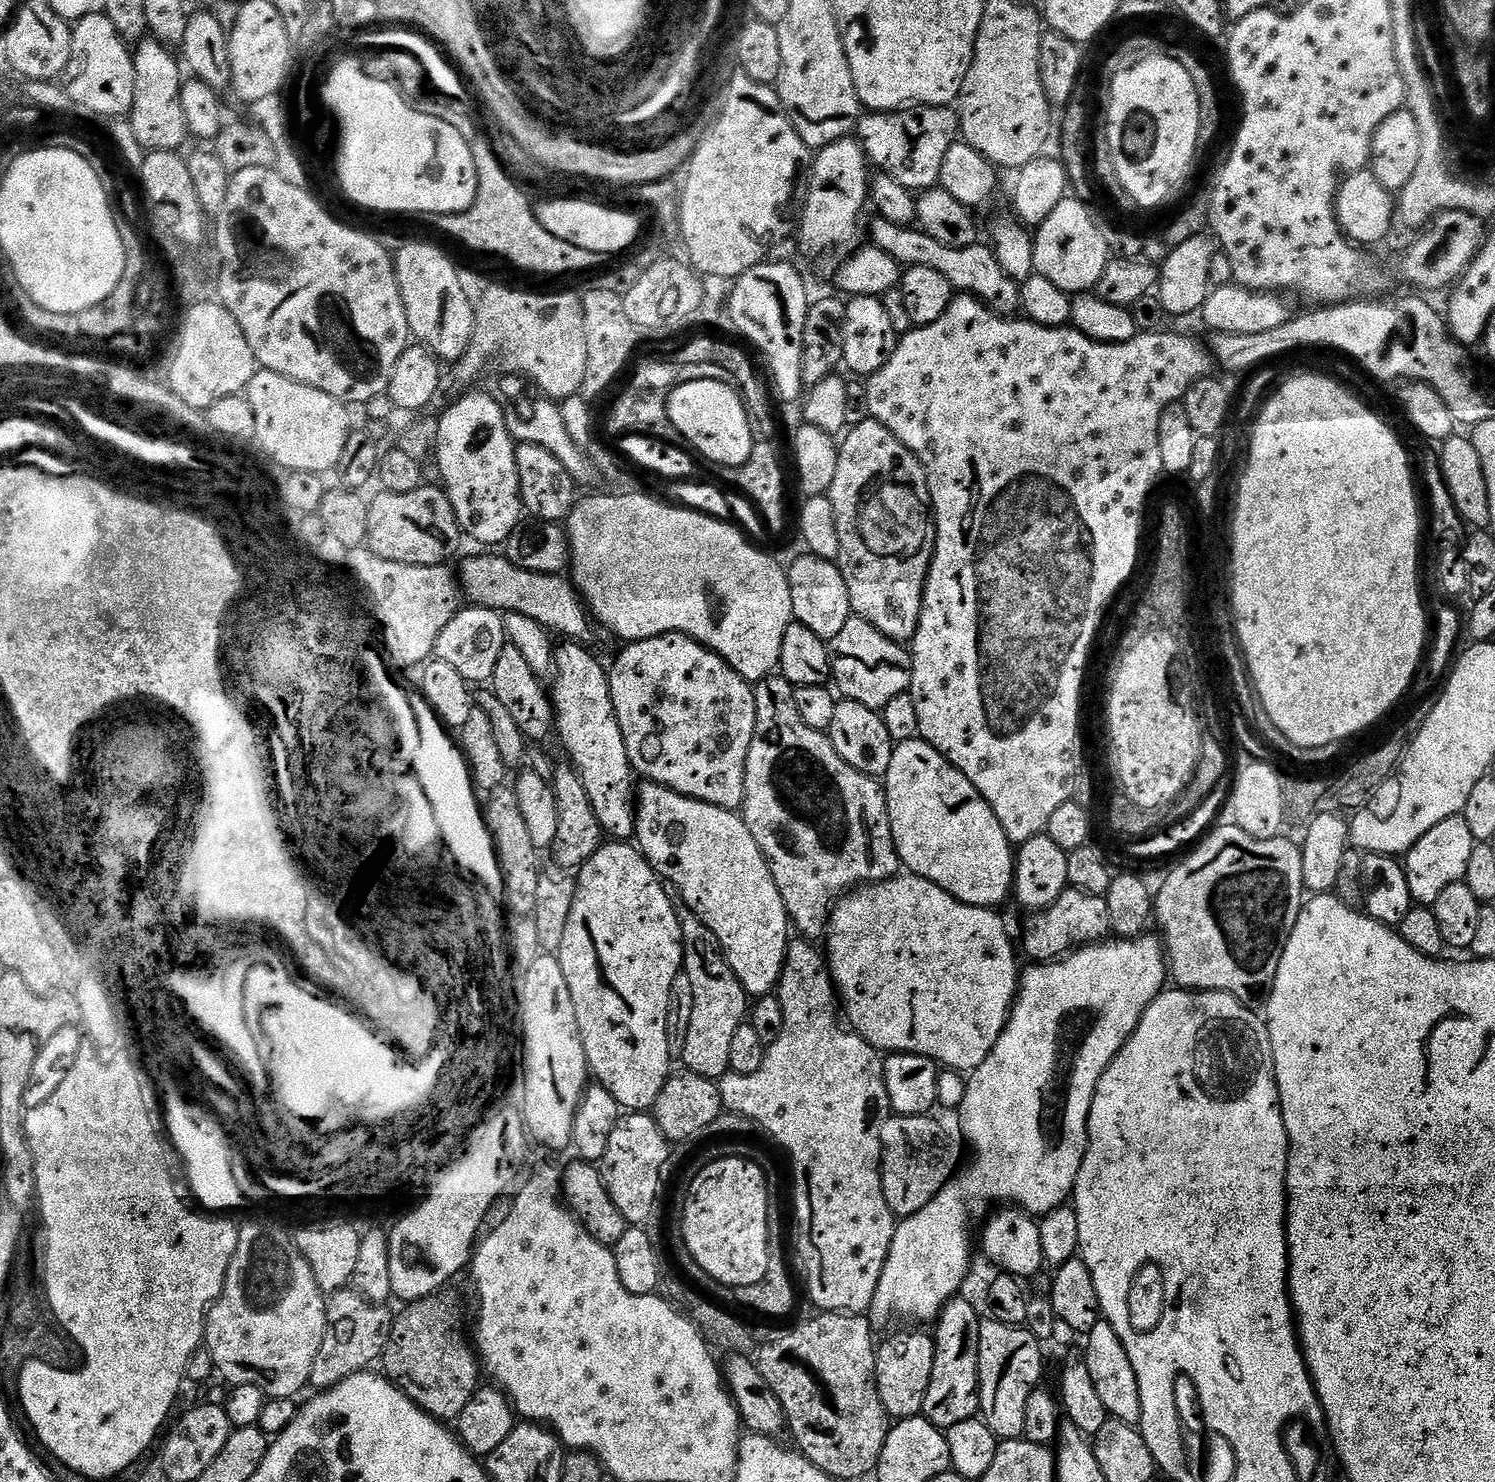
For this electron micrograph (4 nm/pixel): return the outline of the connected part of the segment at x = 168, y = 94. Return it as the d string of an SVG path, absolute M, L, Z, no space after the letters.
M144 38L135 45L134 102L130 113L130 125L138 144L145 153L176 152L189 139L186 120L183 118L180 87L182 64L171 56L169 47L153 38Z

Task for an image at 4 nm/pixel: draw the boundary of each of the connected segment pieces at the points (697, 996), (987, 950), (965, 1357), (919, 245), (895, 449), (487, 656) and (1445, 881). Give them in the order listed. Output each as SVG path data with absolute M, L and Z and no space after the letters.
M681 907L678 915L684 939L682 974L690 978L690 990L694 990L694 1006L690 1010L690 1030L686 1030L682 1063L689 1072L719 1081L720 1077L729 1075L730 1045L738 1026L742 1026L749 1015L750 997L738 982L734 970L730 970L712 931L686 907Z
M897 874L890 880L881 880L878 884L866 884L847 894L832 905L827 915L826 961L832 975L832 983L838 993L843 1015L852 1031L861 1036L871 1048L884 1054L909 1052L930 1058L938 1066L961 1074L971 1074L975 1068L982 1066L986 1058L994 1050L998 1038L1008 1021L1008 1013L1012 1011L1012 1001L1016 998L1018 987L1018 967L1016 968L1016 952L1012 949L1012 940L1004 929L1002 921L991 908L979 908L973 904L963 904L955 900L949 892L942 890L934 882L921 876Z
M957 1294L949 1304L944 1306L944 1309L940 1311L938 1319L935 1321L934 1327L934 1339L936 1342L936 1357L934 1358L934 1374L930 1378L930 1386L926 1390L926 1402L924 1403L923 1416L929 1420L934 1426L938 1426L941 1430L947 1430L958 1426L958 1422L966 1422L973 1419L979 1413L980 1410L980 1363L978 1362L978 1330L980 1329L980 1322L982 1316L981 1313L976 1313L976 1308L970 1301L964 1297L964 1294Z
M879 218L873 221L871 243L886 254L890 254L890 258L894 258L896 263L905 269L926 266L926 270L942 274L942 278L946 278L946 282L950 282L950 286L957 293L976 297L995 316L1012 318L1021 311L1020 284L1011 280L1002 270L996 253L987 243L977 242L965 248L951 248L942 246L942 242L934 242L934 238L921 232L919 227L886 222Z
M869 418L860 425L849 427L843 433L838 444L838 470L834 470L834 482L827 490L828 501L834 510L834 526L838 530L838 567L842 578L846 582L846 594L850 598L853 616L860 616L882 633L888 640L895 642L910 642L918 630L918 618L924 605L924 587L928 581L928 571L932 565L932 558L936 555L936 522L928 495L928 475L920 465L917 458L905 444L900 441L894 433L886 430L876 420Z
M464 606L456 611L450 622L446 622L446 630L438 634L434 656L435 659L452 666L469 685L487 685L494 674L494 666L498 666L498 658L505 646L506 637L501 613L489 608Z
M1462 814L1446 818L1446 822L1438 822L1434 830L1422 834L1422 838L1418 838L1418 842L1402 860L1413 901L1420 906L1430 906L1438 898L1438 894L1446 890L1446 886L1461 883L1466 874L1466 866L1470 866L1470 854L1477 843Z

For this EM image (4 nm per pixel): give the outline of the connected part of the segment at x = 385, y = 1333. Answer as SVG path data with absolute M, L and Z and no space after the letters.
M337 1290L327 1297L326 1303L326 1334L308 1379L316 1390L333 1388L338 1382L371 1369L372 1363L383 1357L394 1323L393 1313L388 1313L385 1305L372 1304L355 1290Z

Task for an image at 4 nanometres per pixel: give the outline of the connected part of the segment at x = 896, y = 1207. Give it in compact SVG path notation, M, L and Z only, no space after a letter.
M889 1115L880 1131L880 1177L886 1202L893 1216L903 1218L918 1214L954 1175L952 1152L944 1137L944 1128L927 1116Z

